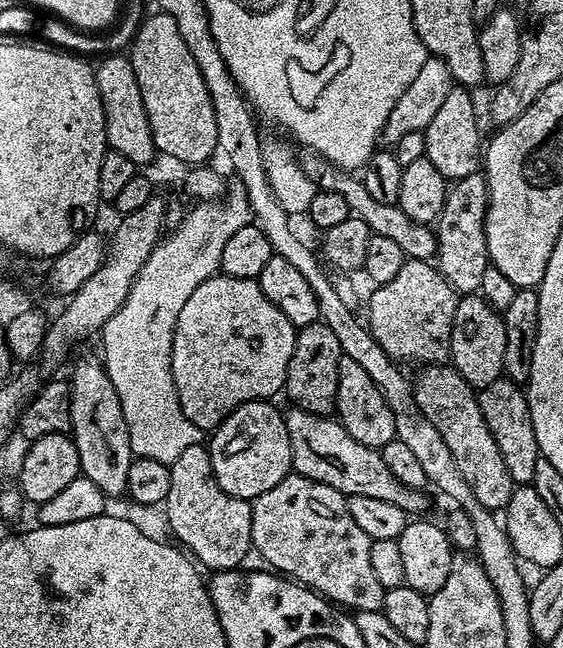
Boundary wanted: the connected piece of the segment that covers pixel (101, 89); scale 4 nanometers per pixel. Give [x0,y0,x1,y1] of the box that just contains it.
[95,54,158,166]

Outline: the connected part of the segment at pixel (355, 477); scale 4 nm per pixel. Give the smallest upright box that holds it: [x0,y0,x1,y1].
[284,406,428,514]

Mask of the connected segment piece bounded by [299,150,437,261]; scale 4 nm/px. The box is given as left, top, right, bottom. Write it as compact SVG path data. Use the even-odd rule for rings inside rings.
M308 150L303 154L305 156L301 155L299 157L300 167L303 171L307 173L308 176L311 176L311 178L316 181L317 185L321 189L332 189L336 193L340 194L342 198L346 199L346 204L349 211L354 216L360 218L362 222L366 222L368 228L373 232L373 235L393 239L393 241L401 247L407 259L429 261L435 257L437 238L435 231L429 225L414 223L412 218L408 218L406 214L402 213L402 210L397 204L379 202L378 199L371 197L370 192L367 190L364 182L359 177L354 178L352 176L355 175L329 164L327 161L321 159L320 156L317 156L315 152Z

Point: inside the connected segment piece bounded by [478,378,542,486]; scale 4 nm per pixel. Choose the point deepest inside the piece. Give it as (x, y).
(504, 404)

